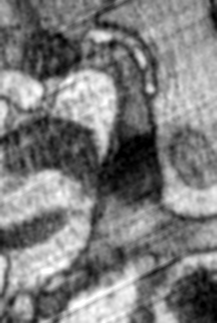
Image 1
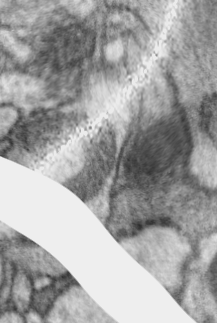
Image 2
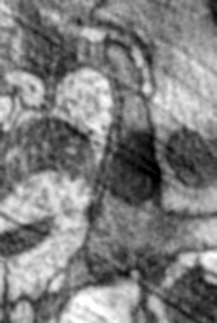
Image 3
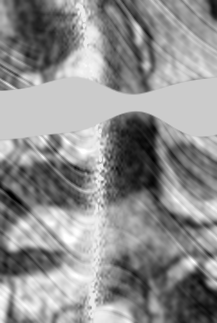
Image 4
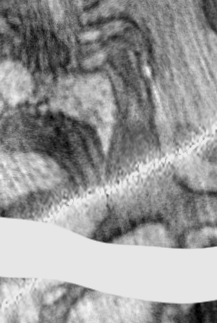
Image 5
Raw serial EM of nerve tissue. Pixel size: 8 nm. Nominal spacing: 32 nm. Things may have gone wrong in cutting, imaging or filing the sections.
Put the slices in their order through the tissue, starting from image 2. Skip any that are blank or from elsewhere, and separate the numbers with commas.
2, 5, 1, 3, 4

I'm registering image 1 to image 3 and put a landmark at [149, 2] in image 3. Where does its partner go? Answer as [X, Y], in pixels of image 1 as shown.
[152, 6]

